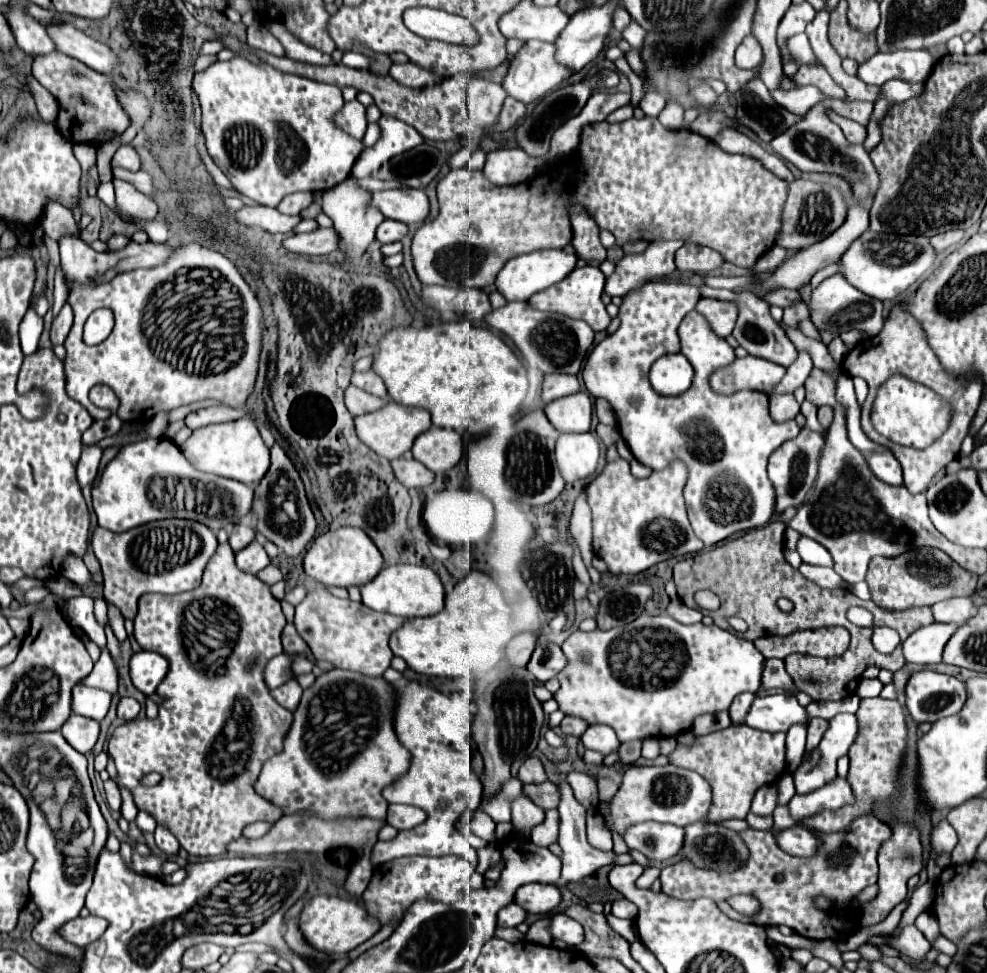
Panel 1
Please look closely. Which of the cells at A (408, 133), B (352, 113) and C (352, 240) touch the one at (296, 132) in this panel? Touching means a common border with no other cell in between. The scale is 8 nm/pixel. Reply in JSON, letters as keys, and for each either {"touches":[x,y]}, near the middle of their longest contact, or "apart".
{"A":{"touches":[355,161]},"B":{"touches":[341,127]},"C":{"touches":[337,183]}}

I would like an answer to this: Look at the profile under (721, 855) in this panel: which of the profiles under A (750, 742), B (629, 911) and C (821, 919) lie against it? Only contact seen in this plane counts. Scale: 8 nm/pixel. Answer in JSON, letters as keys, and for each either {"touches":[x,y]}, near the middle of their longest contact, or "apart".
{"A":{"touches":[712,823]},"B":"apart","C":{"touches":[718,870]}}

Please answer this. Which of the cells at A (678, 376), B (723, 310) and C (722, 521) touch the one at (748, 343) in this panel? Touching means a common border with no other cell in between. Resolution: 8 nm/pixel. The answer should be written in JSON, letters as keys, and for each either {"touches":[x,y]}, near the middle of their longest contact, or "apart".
{"A":"apart","B":{"touches":[728,301]},"C":{"touches":[698,290]}}

